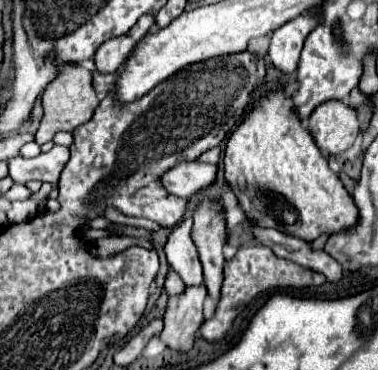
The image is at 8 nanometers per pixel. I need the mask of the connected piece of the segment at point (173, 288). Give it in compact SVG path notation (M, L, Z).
M168 270L164 288L168 294L180 294L184 290L184 282L182 282L182 278L178 278L178 274L174 270Z

